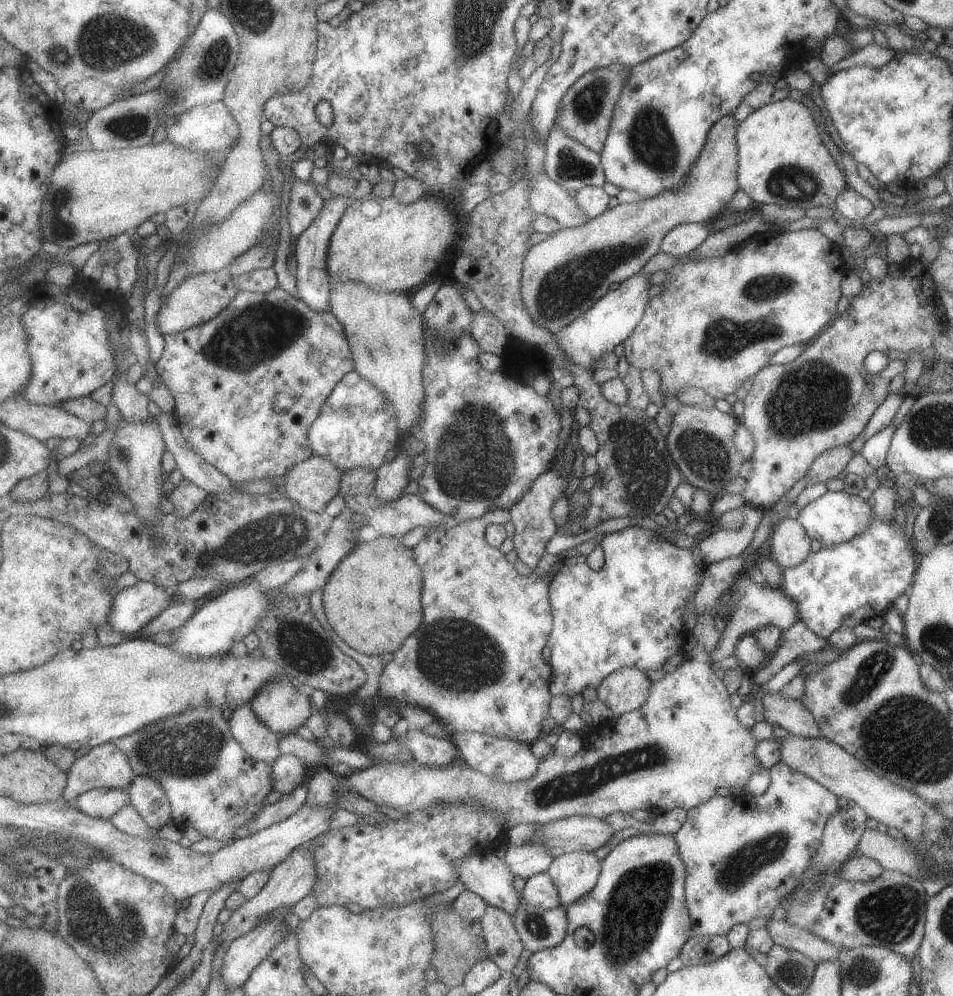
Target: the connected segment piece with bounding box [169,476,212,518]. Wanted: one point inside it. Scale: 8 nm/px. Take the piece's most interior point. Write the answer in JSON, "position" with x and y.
{"position":[187,497]}

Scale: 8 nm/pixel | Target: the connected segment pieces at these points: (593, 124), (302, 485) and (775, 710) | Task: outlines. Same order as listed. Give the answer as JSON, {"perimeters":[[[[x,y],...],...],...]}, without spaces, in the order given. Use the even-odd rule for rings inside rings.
{"perimeters":[[[[622,64],[600,67],[586,73],[570,88],[565,100],[561,104],[559,113],[560,126],[566,128],[566,134],[584,142],[586,146],[601,154],[608,140],[609,129],[611,128],[613,116],[618,101],[621,100],[626,83],[629,81],[631,68]]],[[[314,455],[287,474],[285,490],[300,506],[324,512],[342,492],[346,471],[326,456]]],[[[769,692],[761,699],[764,720],[785,728],[792,735],[806,738],[823,736],[814,715],[800,699],[782,698],[780,692]]]]}

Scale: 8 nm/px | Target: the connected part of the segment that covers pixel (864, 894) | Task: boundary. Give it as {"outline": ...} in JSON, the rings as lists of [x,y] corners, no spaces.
{"outline":[[[884,869],[878,878],[868,882],[842,880],[828,892],[824,910],[816,916],[816,922],[810,926],[810,932],[834,944],[836,948],[847,950],[860,946],[886,947],[911,961],[924,938],[926,905],[930,897],[921,880],[890,869]]]}

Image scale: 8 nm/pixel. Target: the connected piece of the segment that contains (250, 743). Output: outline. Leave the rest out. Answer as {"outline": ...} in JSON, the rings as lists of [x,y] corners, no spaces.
{"outline":[[[251,704],[233,711],[229,722],[233,727],[234,736],[255,759],[274,764],[284,755],[280,746],[283,736],[262,722]]]}

